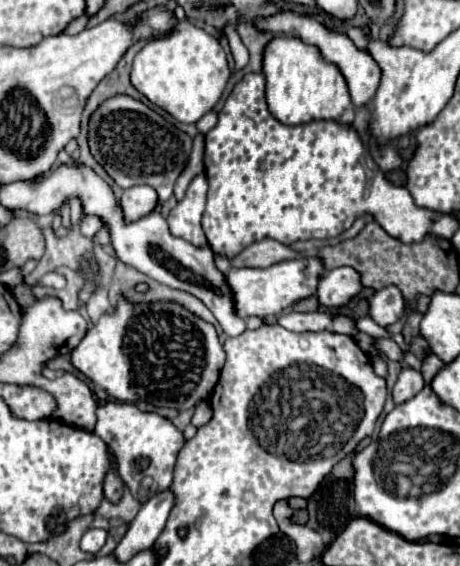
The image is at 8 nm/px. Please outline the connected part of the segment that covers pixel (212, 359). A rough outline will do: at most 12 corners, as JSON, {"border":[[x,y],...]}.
{"border":[[177,302],[103,314],[73,366],[119,402],[189,410],[225,362]]}

